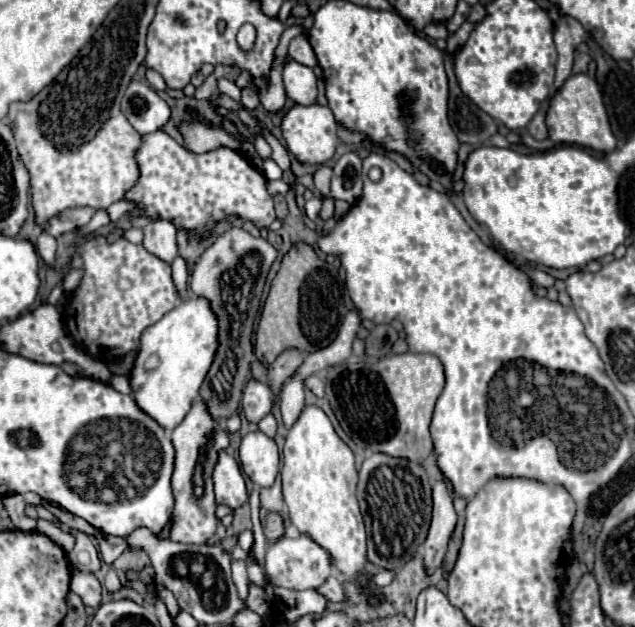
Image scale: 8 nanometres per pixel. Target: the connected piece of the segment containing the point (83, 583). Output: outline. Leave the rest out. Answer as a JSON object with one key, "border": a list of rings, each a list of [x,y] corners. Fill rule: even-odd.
{"border":[[[82,571],[74,573],[72,581],[70,581],[70,591],[80,595],[84,605],[90,605],[94,609],[102,603],[100,583],[98,583],[98,579],[92,573],[82,573]]]}

